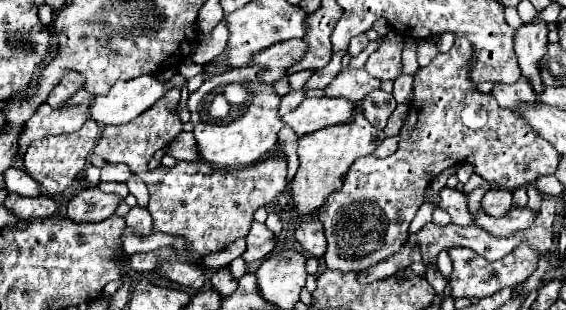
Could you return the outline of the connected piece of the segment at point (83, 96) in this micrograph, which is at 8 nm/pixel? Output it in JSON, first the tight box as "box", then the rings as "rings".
{"box":[16,90,91,161],"rings":[[[79,90],[77,104],[65,104],[61,108],[51,108],[47,102],[43,102],[33,114],[33,118],[25,124],[19,136],[19,152],[16,161],[22,161],[22,156],[27,152],[33,140],[79,130],[83,122],[89,118],[89,102],[91,102],[91,94],[87,90]]]}

